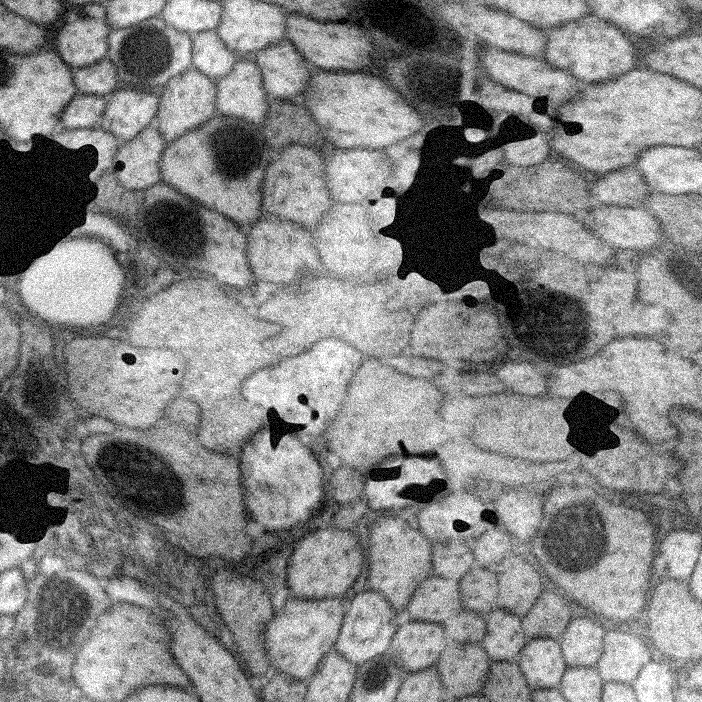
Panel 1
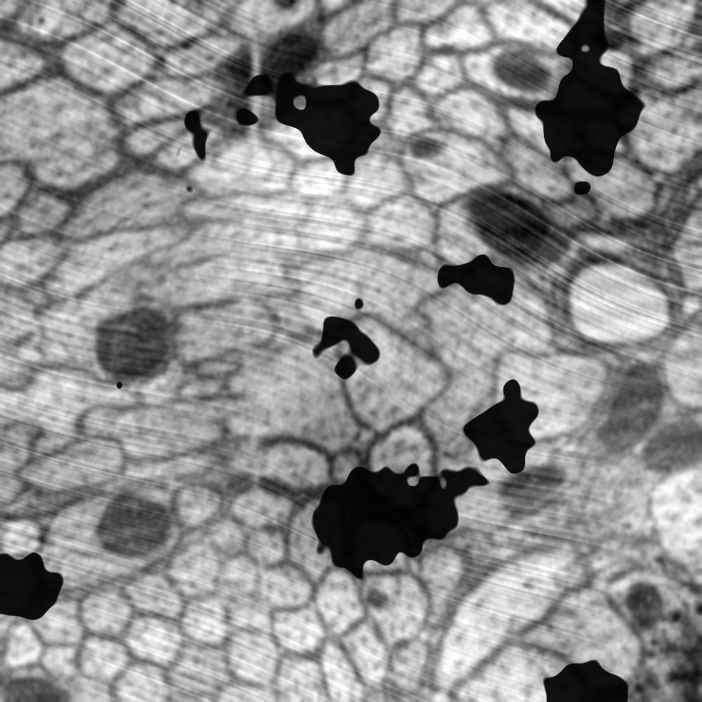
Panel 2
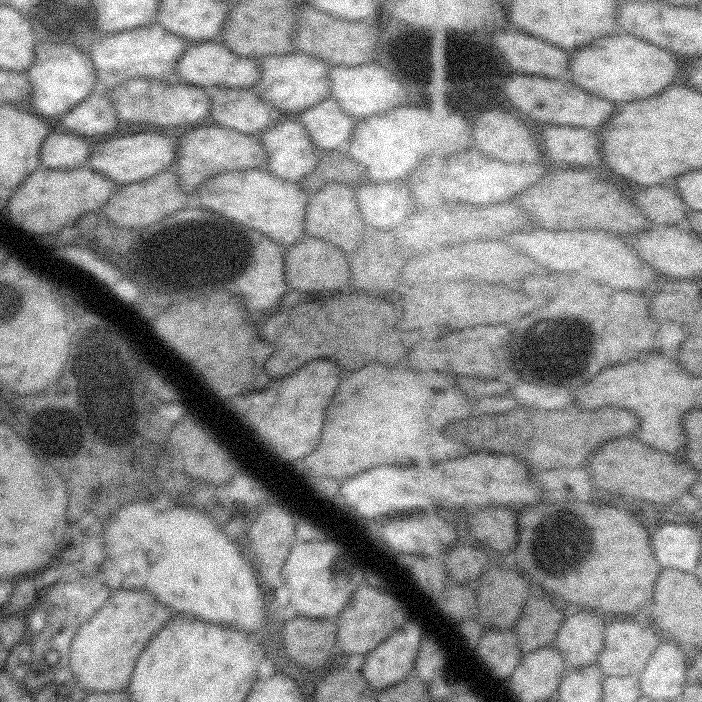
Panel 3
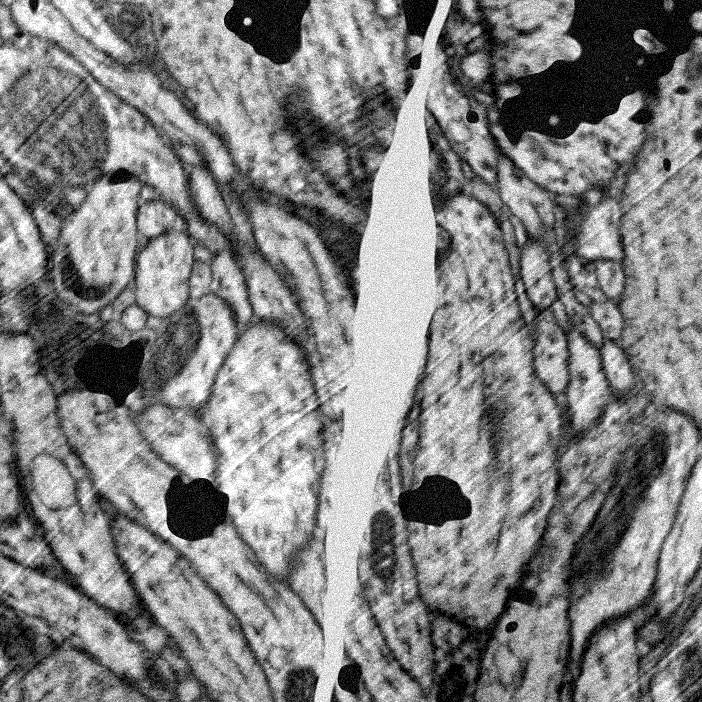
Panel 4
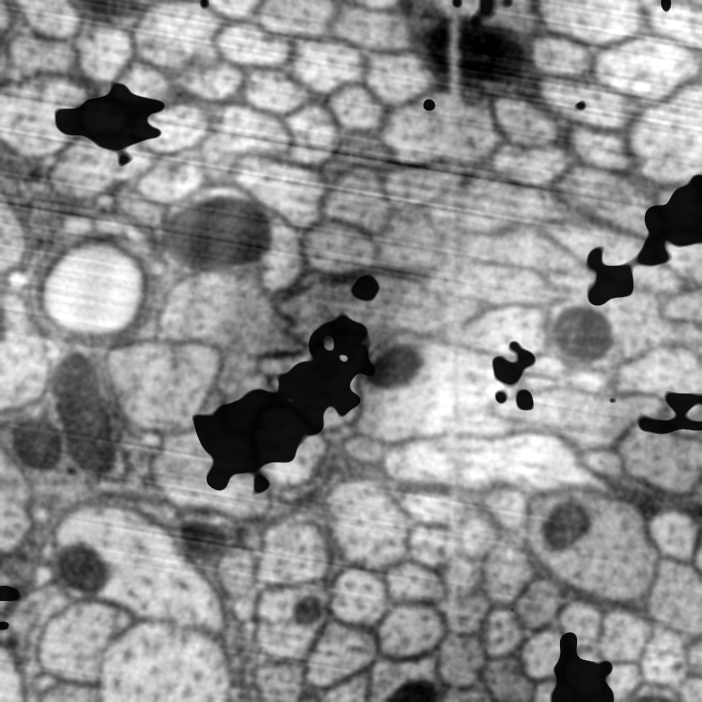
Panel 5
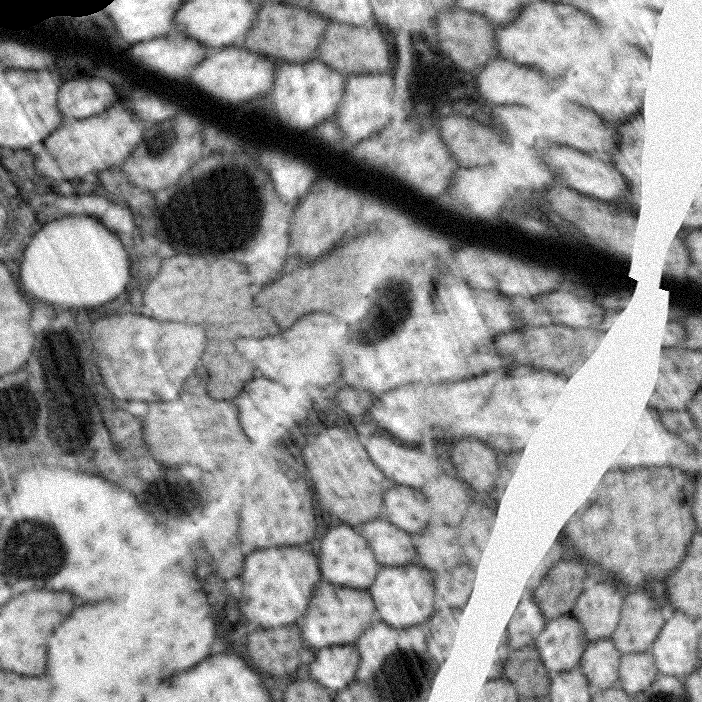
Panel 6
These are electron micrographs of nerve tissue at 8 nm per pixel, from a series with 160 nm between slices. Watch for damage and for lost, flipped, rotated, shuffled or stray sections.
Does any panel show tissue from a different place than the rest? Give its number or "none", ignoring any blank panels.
4

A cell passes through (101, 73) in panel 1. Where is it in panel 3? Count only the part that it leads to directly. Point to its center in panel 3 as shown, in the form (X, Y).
(94, 117)

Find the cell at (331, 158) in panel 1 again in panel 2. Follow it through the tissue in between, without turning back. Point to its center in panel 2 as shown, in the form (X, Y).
(320, 179)

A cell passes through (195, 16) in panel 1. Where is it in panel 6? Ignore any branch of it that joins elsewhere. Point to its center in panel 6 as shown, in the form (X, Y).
(228, 76)

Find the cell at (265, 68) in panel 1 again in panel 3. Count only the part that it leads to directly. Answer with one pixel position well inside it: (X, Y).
(330, 129)

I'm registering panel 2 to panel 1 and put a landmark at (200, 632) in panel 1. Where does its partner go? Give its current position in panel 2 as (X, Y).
(490, 600)

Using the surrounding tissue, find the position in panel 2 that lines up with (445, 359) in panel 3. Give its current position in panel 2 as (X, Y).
(225, 332)

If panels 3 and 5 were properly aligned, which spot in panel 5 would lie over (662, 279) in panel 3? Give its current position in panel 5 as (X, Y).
(661, 278)

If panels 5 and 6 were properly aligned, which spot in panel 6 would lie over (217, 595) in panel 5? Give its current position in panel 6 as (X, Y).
(200, 552)

